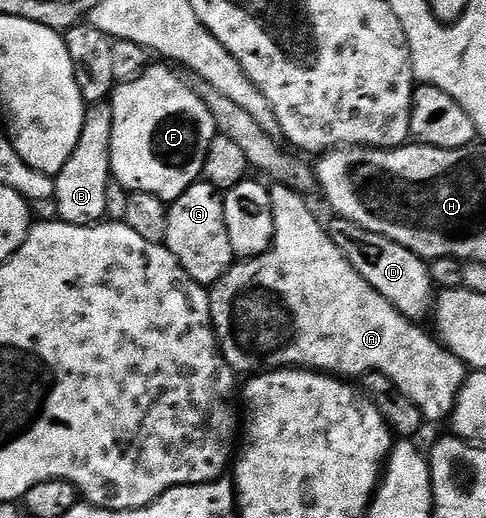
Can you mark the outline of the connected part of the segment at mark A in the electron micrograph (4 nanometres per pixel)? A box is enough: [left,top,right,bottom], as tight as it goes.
[210,183,469,421]

